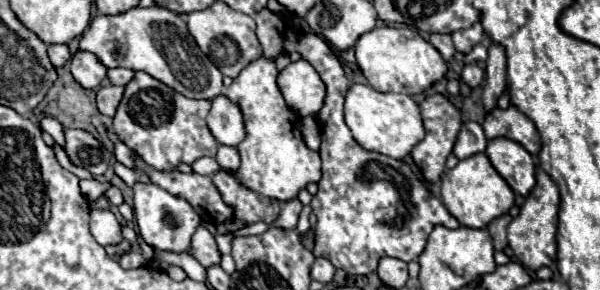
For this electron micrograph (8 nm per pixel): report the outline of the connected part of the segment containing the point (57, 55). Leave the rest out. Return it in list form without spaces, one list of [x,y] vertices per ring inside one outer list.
[[[50,45],[48,47],[48,57],[54,67],[62,67],[72,55],[68,51],[68,45]]]

